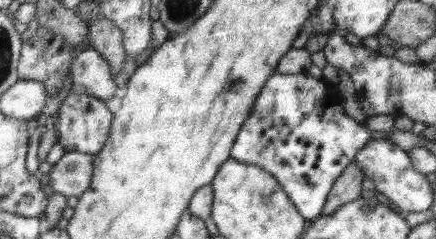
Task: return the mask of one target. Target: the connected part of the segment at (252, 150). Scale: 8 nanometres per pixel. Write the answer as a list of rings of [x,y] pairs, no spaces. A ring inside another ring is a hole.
[[[275,72],[269,78],[269,84],[265,84],[257,108],[252,109],[253,116],[245,120],[230,157],[260,165],[280,182],[293,204],[301,208],[301,216],[310,221],[317,219],[334,187],[333,180],[337,181],[344,174],[345,167],[371,138],[371,131],[361,124],[357,130],[357,122],[343,114],[341,103],[336,86],[331,86],[325,78],[313,77],[307,72]]]

